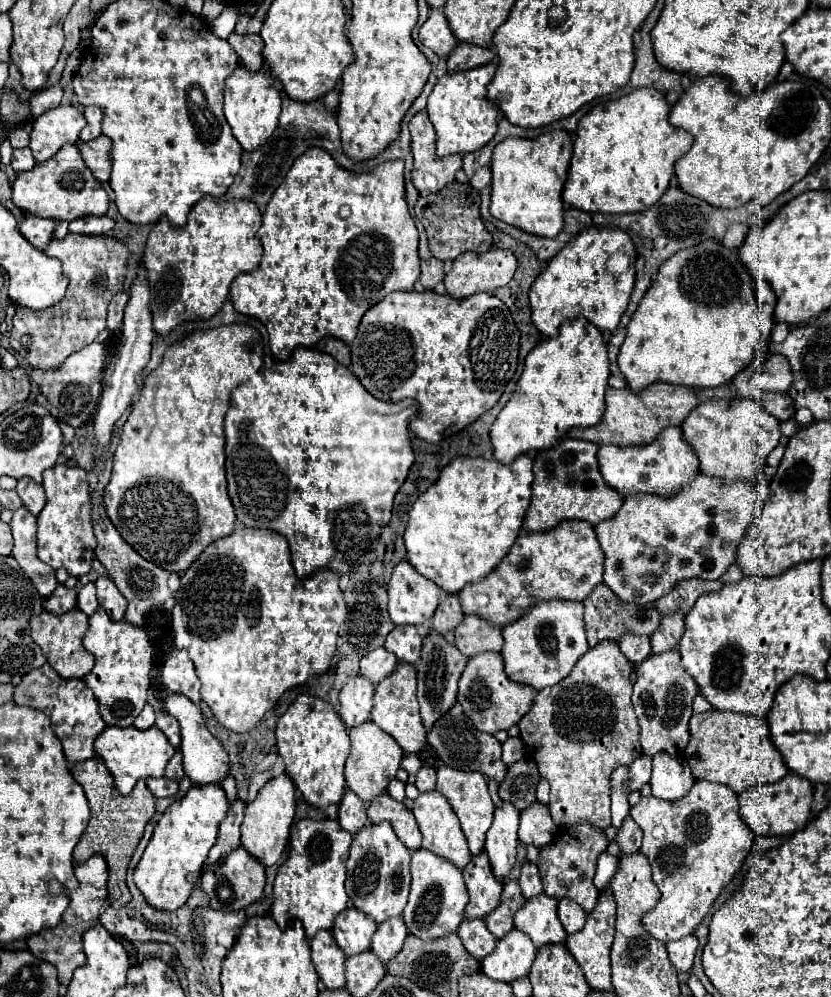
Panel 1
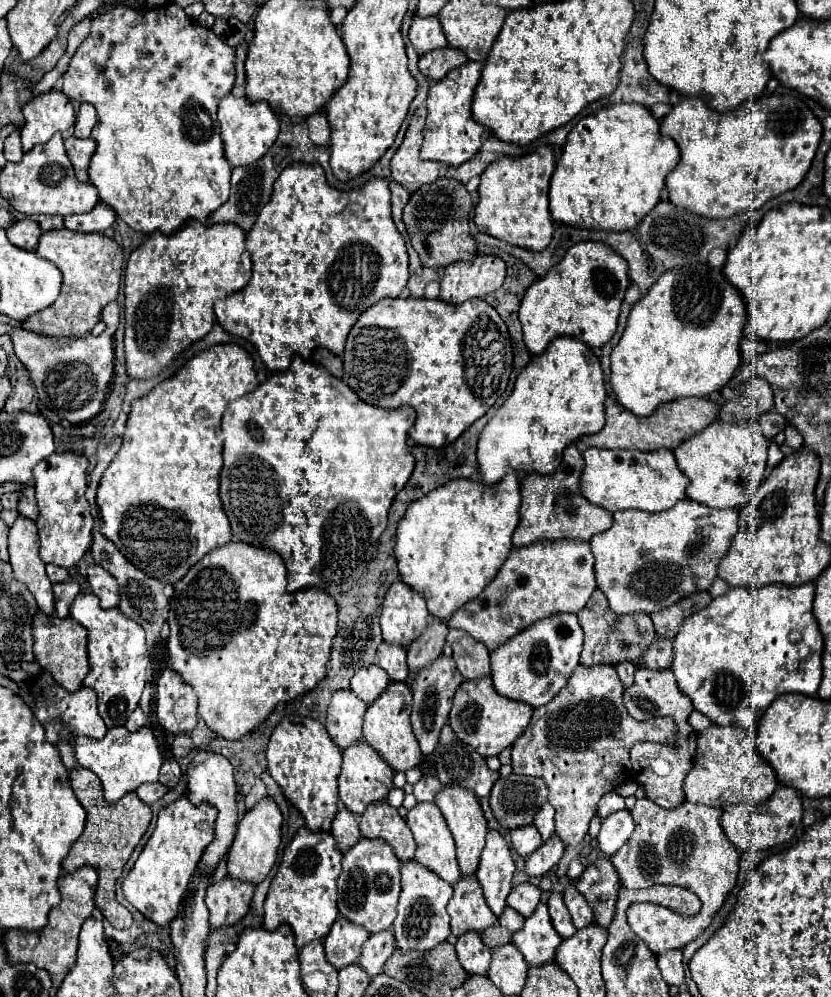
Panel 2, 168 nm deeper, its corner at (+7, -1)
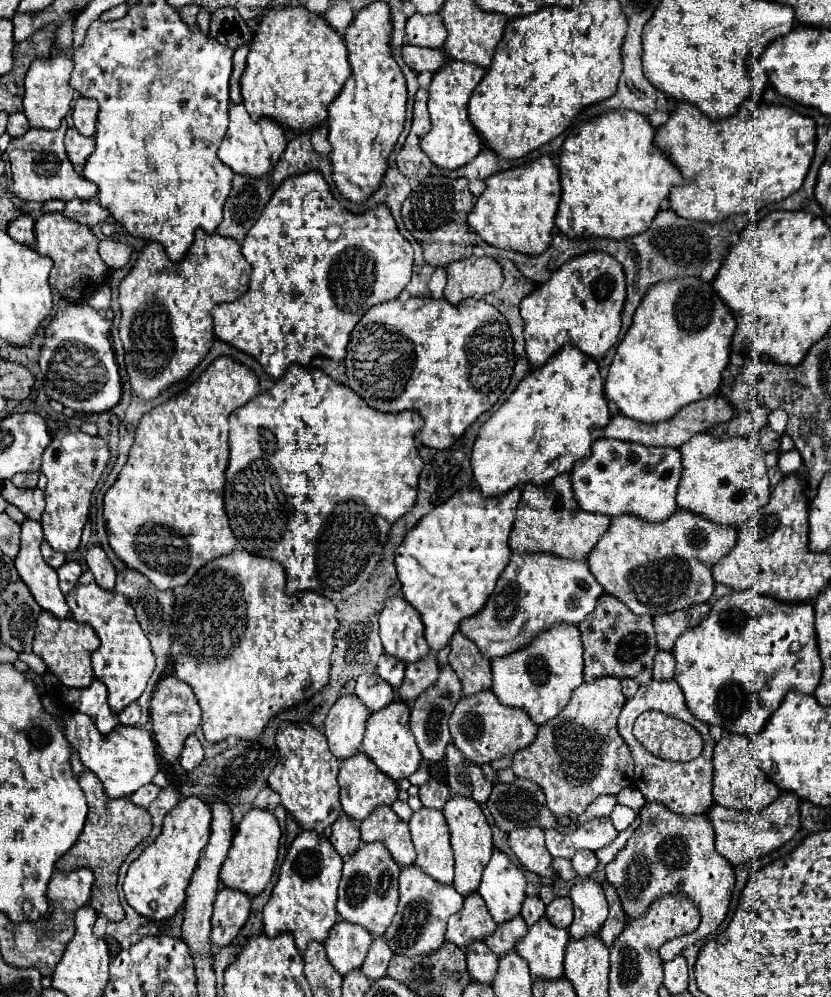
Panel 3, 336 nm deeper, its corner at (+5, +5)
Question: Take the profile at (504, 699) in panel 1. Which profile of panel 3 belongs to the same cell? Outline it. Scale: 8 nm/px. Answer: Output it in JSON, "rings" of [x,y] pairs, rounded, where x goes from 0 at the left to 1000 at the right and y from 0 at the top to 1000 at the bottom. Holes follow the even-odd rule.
{"rings":[[[581,693],[567,699],[557,699],[540,723],[545,747],[560,757],[562,763],[572,767],[584,767],[603,759],[620,757],[622,753],[632,751],[644,743],[646,727],[625,711],[608,709],[598,703],[598,699],[591,693]]]}

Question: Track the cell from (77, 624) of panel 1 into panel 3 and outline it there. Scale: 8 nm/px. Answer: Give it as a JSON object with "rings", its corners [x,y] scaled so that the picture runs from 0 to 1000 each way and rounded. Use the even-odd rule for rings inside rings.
{"rings":[[[52,613],[45,619],[42,629],[42,643],[40,643],[40,655],[49,659],[59,671],[78,689],[105,689],[112,683],[112,671],[110,671],[110,655],[122,647],[117,635],[105,625],[93,625],[90,621],[81,619],[71,623],[61,615]]]}

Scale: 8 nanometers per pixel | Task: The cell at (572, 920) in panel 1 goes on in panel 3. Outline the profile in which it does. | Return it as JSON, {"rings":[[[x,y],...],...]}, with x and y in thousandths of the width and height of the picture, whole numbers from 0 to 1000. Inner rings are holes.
{"rings":[[[670,900],[661,906],[656,920],[661,922],[663,928],[675,930],[675,932],[685,932],[687,924],[690,924],[690,906],[685,900]]]}

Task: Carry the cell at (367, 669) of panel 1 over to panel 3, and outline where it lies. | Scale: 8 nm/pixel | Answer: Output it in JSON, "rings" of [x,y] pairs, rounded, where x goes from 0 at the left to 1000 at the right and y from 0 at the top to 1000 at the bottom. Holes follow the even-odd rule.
{"rings":[[[451,675],[432,677],[427,697],[444,711],[444,715],[451,715],[475,703],[475,691],[471,691],[471,687],[466,687],[463,683],[456,683]]]}

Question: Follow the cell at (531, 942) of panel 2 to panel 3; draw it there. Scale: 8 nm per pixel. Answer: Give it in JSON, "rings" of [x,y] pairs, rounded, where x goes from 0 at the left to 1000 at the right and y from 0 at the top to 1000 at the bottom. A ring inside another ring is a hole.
{"rings":[[[653,920],[625,944],[620,954],[634,964],[641,984],[668,984],[677,980],[677,960],[685,942],[682,934],[665,930]]]}

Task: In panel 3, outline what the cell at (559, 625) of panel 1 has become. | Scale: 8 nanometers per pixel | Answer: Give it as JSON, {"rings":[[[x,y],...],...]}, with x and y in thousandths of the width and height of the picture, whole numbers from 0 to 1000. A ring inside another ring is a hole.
{"rings":[[[673,627],[663,635],[653,635],[649,643],[641,643],[634,651],[615,655],[615,659],[598,659],[591,663],[596,699],[610,707],[629,711],[641,725],[653,727],[682,709],[690,693],[702,685],[702,647],[697,643],[697,631]]]}

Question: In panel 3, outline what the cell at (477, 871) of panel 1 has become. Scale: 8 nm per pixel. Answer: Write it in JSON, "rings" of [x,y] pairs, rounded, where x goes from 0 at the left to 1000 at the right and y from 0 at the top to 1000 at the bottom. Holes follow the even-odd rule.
{"rings":[[[567,896],[564,900],[560,900],[557,912],[540,922],[535,942],[552,952],[560,952],[564,946],[581,944],[584,940],[593,938],[596,930],[598,928],[591,924],[591,918],[586,916],[586,910],[581,908],[576,896]]]}

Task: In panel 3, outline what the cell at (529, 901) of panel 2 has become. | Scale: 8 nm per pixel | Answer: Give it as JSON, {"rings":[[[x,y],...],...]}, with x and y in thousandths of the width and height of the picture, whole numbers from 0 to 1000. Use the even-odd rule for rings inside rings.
{"rings":[[[634,900],[627,912],[627,920],[632,922],[632,926],[639,930],[641,926],[646,926],[651,920],[656,918],[656,908],[649,900]]]}

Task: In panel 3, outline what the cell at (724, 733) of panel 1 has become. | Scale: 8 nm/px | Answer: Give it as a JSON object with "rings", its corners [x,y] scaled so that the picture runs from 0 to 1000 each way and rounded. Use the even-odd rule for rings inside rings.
{"rings":[[[872,737],[863,747],[860,747],[860,753],[858,753],[858,769],[860,769],[860,775],[858,775],[858,803],[863,807],[870,807],[870,809],[877,809],[877,811],[887,811],[887,813],[904,813],[904,815],[913,815],[918,813],[925,805],[930,805],[935,799],[937,799],[937,791],[933,785],[923,783],[921,775],[913,771],[913,765],[904,753],[904,743],[911,741],[913,737],[909,739],[894,739],[894,737]]]}

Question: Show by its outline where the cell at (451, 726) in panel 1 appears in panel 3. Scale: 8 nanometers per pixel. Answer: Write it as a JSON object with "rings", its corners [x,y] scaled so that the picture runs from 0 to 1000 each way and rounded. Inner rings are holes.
{"rings":[[[538,747],[538,787],[545,797],[567,799],[574,805],[584,805],[591,797],[591,785],[586,785],[576,767],[567,767],[557,761],[548,747]]]}

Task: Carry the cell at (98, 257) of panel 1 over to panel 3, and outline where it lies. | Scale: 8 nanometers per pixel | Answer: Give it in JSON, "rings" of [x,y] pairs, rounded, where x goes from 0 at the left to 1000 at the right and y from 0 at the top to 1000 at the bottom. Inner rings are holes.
{"rings":[[[52,214],[42,222],[42,238],[45,238],[45,254],[64,262],[64,270],[59,274],[59,286],[66,288],[76,300],[83,302],[105,300],[122,284],[129,282],[131,270],[117,254],[119,240],[102,226],[81,220],[76,214]]]}

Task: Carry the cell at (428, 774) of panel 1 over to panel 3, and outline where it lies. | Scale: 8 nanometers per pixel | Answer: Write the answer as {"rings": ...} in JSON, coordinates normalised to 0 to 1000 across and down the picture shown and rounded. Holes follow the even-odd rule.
{"rings":[[[514,783],[509,789],[504,789],[504,801],[509,803],[511,809],[519,811],[533,811],[533,807],[538,805],[538,801],[543,799],[538,787],[528,785],[528,783]]]}

